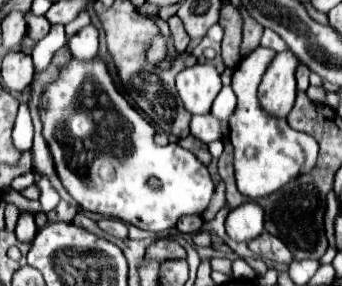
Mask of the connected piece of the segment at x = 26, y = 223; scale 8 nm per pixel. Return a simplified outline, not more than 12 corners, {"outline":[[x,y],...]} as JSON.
{"outline":[[20,214],[16,238],[34,242],[38,232],[32,214]]}

